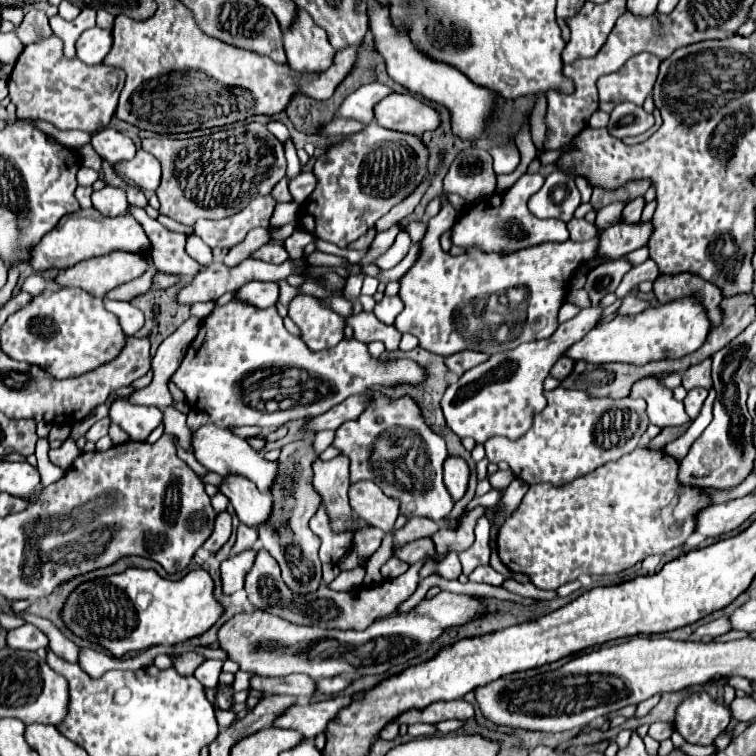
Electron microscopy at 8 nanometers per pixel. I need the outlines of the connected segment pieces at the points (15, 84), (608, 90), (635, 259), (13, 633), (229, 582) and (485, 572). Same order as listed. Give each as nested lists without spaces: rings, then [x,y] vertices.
[[[52,35],[44,41],[26,45],[22,55],[18,57],[14,71],[8,79],[8,97],[10,101],[16,105],[16,117],[18,119],[42,119],[52,123],[56,129],[60,131],[70,131],[70,129],[78,129],[78,131],[88,131],[88,133],[96,133],[100,129],[104,129],[110,123],[110,117],[116,111],[116,103],[118,103],[118,93],[120,93],[120,81],[122,81],[122,71],[108,67],[108,65],[86,65],[80,59],[68,59],[62,53],[62,41]]]
[[[638,53],[630,57],[622,69],[602,75],[598,79],[600,109],[610,113],[614,105],[622,101],[642,105],[654,87],[658,65],[660,65],[658,57],[650,53]]]
[[[644,246],[628,253],[628,255],[624,257],[624,261],[630,261],[632,265],[638,265],[638,263],[644,263],[649,257],[649,249],[647,246]]]
[[[22,625],[22,627],[10,629],[6,633],[6,647],[10,647],[10,649],[36,651],[38,647],[46,647],[46,645],[48,645],[46,635],[34,625]]]
[[[250,549],[222,563],[222,593],[224,595],[230,595],[244,587],[244,577],[254,563],[254,555],[256,555],[256,549]]]
[[[491,566],[477,567],[470,575],[469,581],[477,583],[487,583],[494,586],[500,586],[505,578],[502,574],[496,572]]]

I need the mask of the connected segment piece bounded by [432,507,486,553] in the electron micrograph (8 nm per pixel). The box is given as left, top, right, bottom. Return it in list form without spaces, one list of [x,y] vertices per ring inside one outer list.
[[[474,507],[472,511],[464,511],[458,517],[458,527],[450,529],[450,527],[440,527],[434,535],[432,541],[436,543],[436,551],[444,553],[444,551],[464,551],[474,543],[474,525],[476,519],[486,511],[486,507]]]

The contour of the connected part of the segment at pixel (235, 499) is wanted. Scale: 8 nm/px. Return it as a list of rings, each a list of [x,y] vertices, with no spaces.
[[[226,477],[220,485],[220,491],[230,499],[238,519],[244,525],[258,527],[266,521],[266,517],[270,517],[272,497],[268,493],[260,493],[258,487],[246,477]]]

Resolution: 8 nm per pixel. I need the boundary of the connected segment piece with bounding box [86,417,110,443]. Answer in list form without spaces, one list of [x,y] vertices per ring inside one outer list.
[[[104,417],[102,421],[96,421],[96,423],[94,423],[94,425],[88,429],[88,433],[86,433],[86,439],[96,443],[100,437],[108,435],[108,427],[110,427],[110,419],[108,419],[108,417]]]

